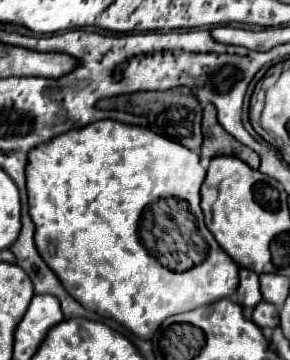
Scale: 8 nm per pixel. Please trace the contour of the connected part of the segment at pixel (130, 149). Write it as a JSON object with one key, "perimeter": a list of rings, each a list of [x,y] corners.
{"perimeter":[[[104,119],[96,121],[92,125],[86,125],[84,129],[74,129],[72,133],[64,133],[60,137],[54,137],[52,141],[40,145],[40,149],[32,151],[32,157],[28,157],[28,201],[30,201],[30,215],[36,225],[36,247],[42,255],[42,259],[48,263],[48,267],[58,275],[64,289],[86,309],[108,315],[122,323],[126,329],[130,329],[140,339],[152,339],[160,323],[176,313],[192,311],[200,305],[210,305],[218,299],[230,297],[238,289],[238,271],[240,267],[224,253],[224,249],[216,243],[214,235],[204,225],[202,209],[200,209],[200,187],[206,177],[206,169],[200,165],[200,157],[192,153],[190,149],[164,139],[156,133],[152,133],[146,127],[138,125],[126,125],[120,121]]]}

